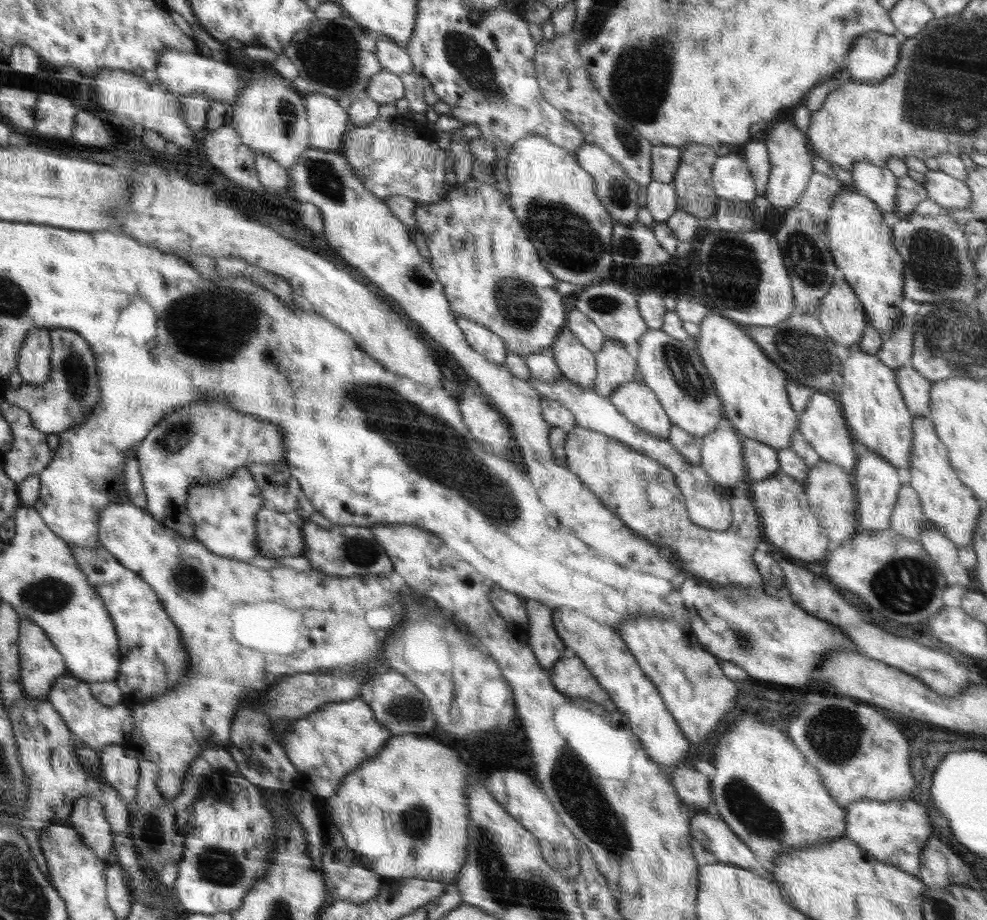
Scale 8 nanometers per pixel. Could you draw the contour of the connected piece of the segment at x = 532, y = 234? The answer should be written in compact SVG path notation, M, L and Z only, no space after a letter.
M538 135L518 139L508 153L506 180L510 188L507 201L512 211L536 248L542 264L557 280L571 282L576 286L610 280L614 264L611 238L615 222L596 196L593 178L578 164L575 153Z

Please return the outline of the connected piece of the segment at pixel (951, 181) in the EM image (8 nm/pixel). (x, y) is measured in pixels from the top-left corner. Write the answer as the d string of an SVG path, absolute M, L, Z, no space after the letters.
M928 169L924 173L923 187L930 200L942 209L966 209L971 203L971 192L964 181L958 180L940 169Z

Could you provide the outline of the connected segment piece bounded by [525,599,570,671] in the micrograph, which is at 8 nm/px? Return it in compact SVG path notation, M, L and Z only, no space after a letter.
M525 600L529 616L525 634L538 664L549 671L556 661L570 654L563 637L558 636L552 622L553 609L536 600Z

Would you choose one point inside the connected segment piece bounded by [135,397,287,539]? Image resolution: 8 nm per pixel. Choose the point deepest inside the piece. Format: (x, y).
(223, 440)

